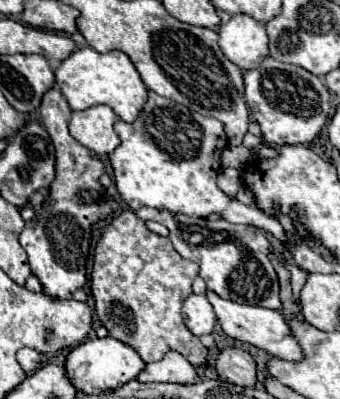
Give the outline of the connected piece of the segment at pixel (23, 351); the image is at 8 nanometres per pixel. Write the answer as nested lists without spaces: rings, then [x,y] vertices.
[[[20,348],[18,350],[18,364],[22,366],[22,370],[26,374],[32,374],[38,366],[40,366],[40,352],[36,352],[34,348]]]

